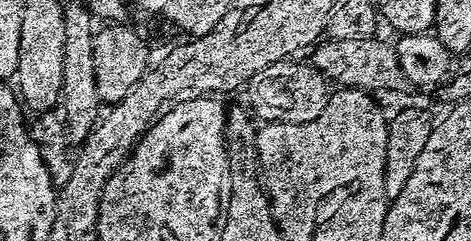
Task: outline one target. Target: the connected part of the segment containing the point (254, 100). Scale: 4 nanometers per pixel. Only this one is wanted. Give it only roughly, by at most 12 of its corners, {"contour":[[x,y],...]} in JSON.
{"contour":[[285,59],[249,79],[248,106],[271,123],[315,121],[330,84]]}

